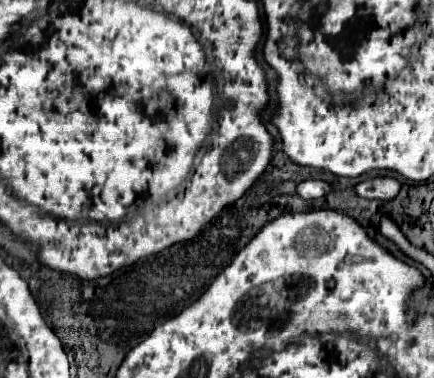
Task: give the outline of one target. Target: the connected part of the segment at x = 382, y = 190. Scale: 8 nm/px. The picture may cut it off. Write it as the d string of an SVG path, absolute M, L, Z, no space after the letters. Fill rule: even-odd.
M378 176L356 186L356 194L368 200L392 200L400 190L400 182L390 176Z

